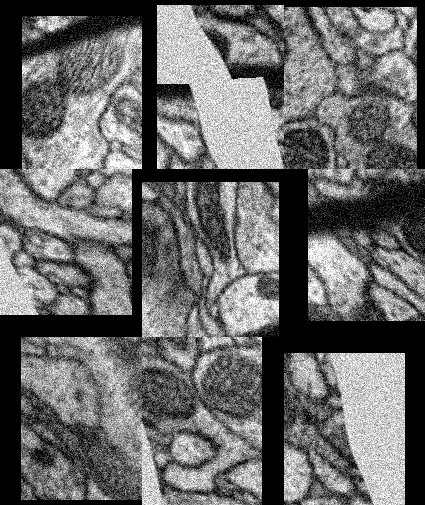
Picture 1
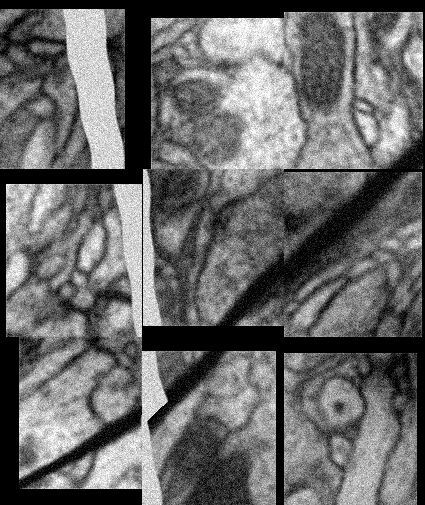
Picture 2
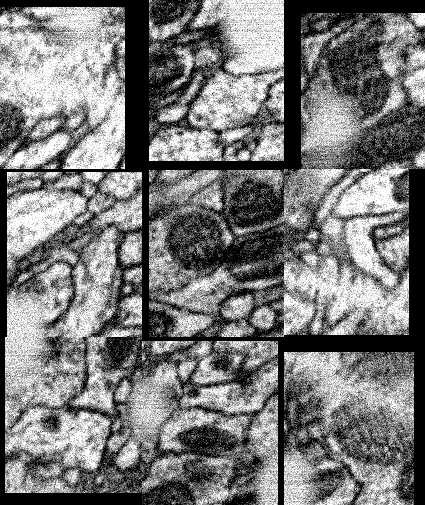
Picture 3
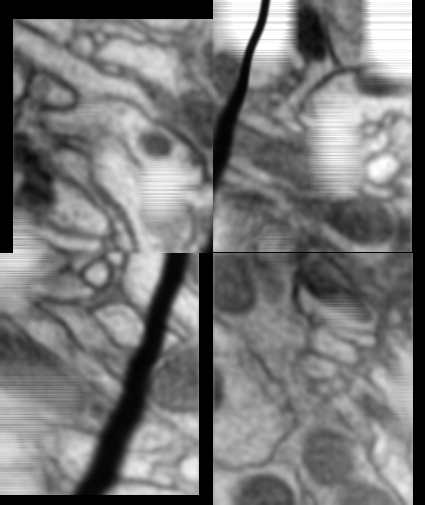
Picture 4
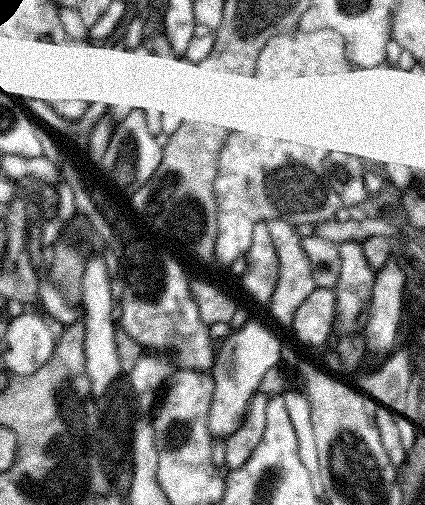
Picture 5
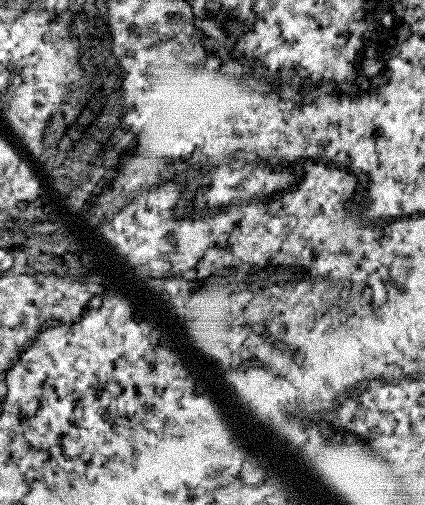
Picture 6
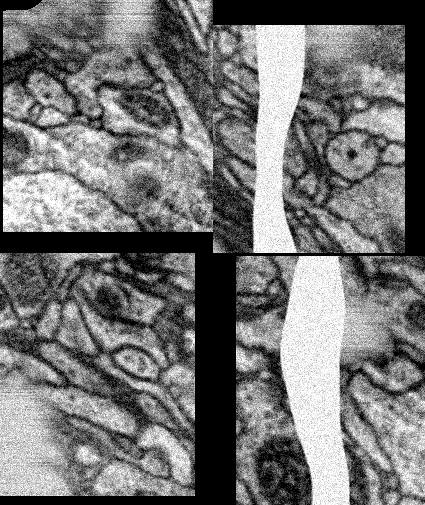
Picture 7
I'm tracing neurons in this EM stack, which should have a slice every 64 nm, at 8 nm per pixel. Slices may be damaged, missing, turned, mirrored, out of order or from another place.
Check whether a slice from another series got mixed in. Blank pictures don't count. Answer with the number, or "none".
6

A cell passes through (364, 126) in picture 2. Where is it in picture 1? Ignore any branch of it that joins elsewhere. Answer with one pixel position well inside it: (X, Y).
(373, 18)

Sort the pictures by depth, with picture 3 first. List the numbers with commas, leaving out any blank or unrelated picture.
3, 1, 4, 5, 7, 2

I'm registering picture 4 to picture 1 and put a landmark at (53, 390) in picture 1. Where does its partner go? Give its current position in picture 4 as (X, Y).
(163, 77)

